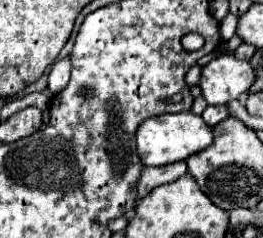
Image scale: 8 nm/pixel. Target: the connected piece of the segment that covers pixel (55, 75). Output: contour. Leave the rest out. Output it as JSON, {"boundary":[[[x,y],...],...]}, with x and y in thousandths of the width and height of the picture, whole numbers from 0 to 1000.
{"boundary":[[[240,244],[240,252],[217,252],[186,303],[186,378],[202,395],[232,387],[240,361],[255,361],[262,345],[262,303],[270,303],[270,244]]]}

